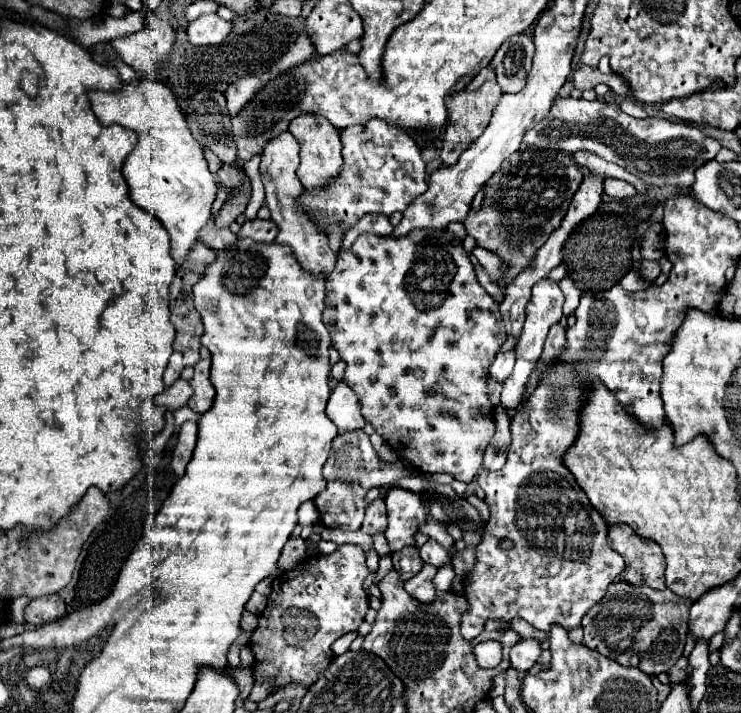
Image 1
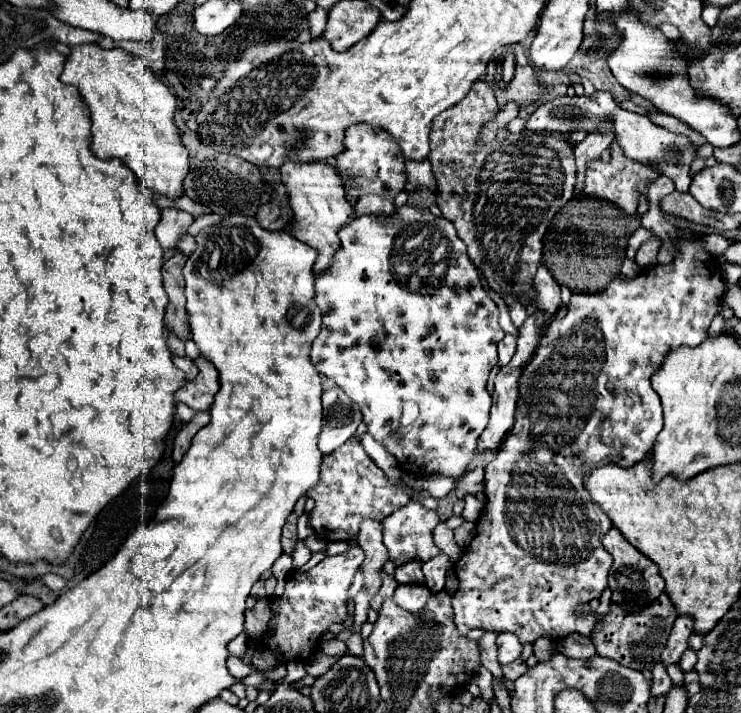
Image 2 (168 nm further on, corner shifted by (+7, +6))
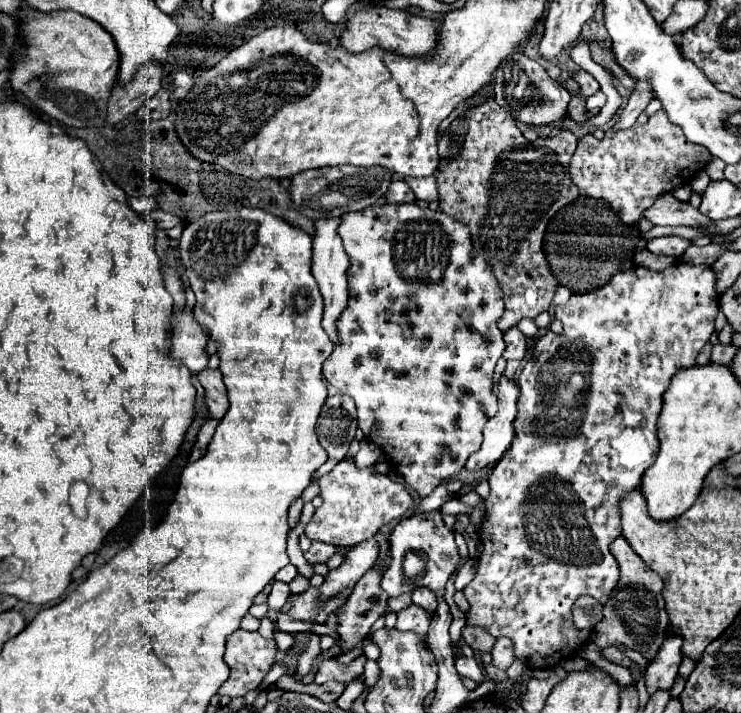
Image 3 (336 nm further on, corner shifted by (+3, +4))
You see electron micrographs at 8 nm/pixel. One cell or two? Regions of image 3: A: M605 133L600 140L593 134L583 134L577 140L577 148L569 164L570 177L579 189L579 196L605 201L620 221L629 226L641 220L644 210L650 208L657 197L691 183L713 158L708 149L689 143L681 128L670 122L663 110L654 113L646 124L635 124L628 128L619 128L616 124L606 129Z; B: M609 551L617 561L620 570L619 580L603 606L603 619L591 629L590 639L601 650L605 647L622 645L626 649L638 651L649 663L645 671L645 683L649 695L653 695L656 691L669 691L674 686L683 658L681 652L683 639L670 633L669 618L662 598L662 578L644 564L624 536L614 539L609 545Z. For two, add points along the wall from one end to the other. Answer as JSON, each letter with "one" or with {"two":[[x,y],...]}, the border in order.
{"A":"one","B":{"two":[[671,634],[662,643],[649,664]]}}

